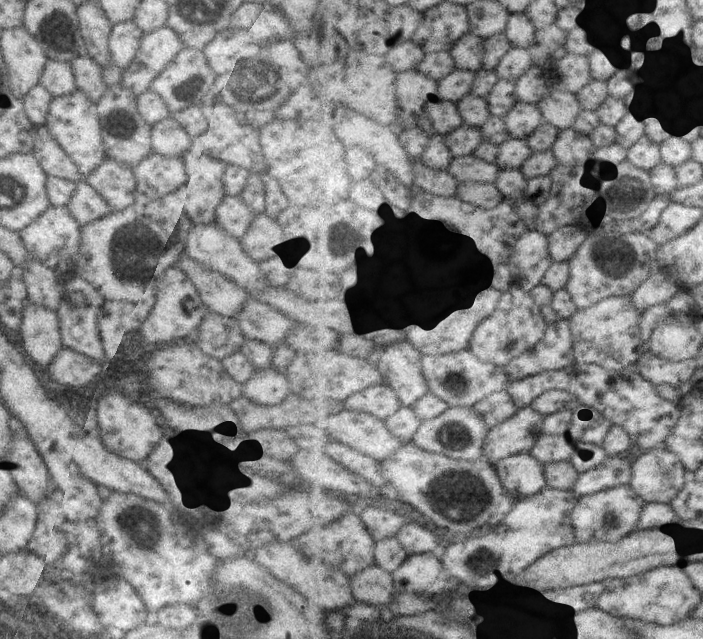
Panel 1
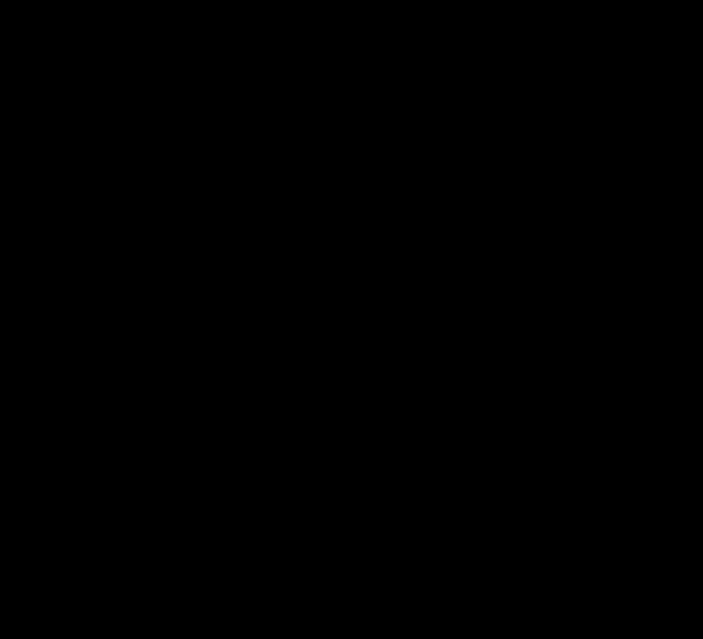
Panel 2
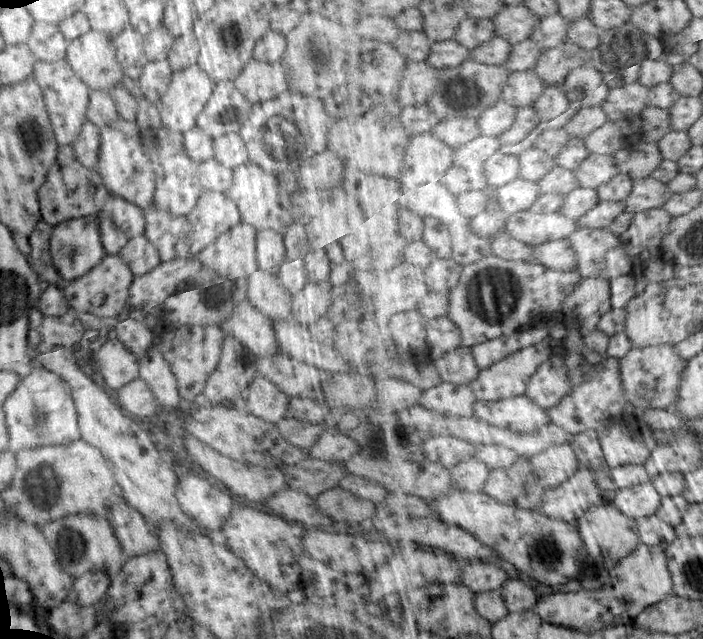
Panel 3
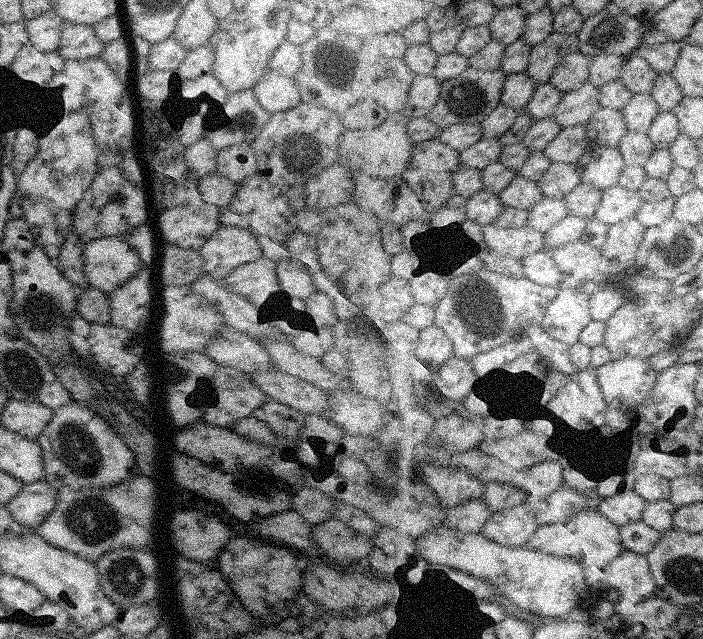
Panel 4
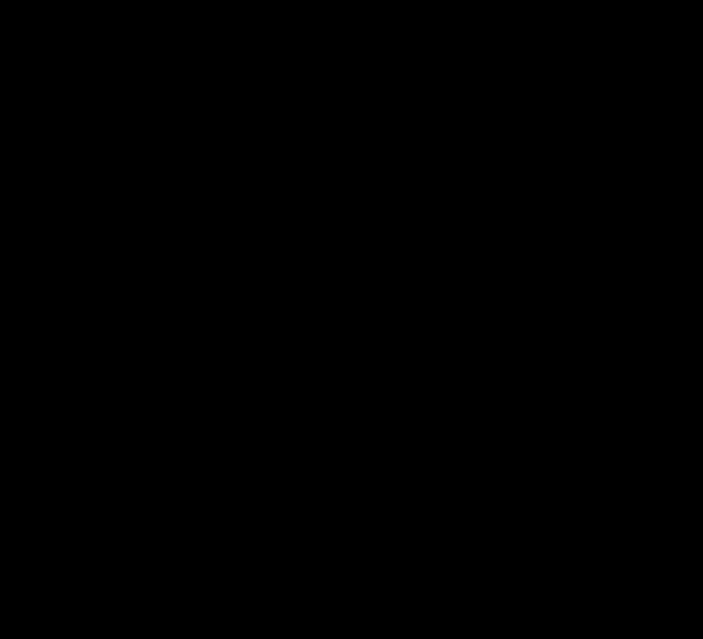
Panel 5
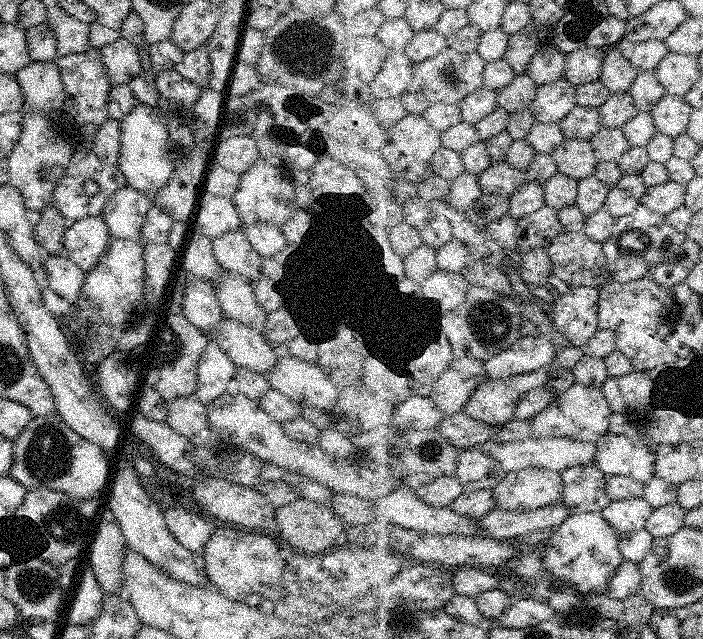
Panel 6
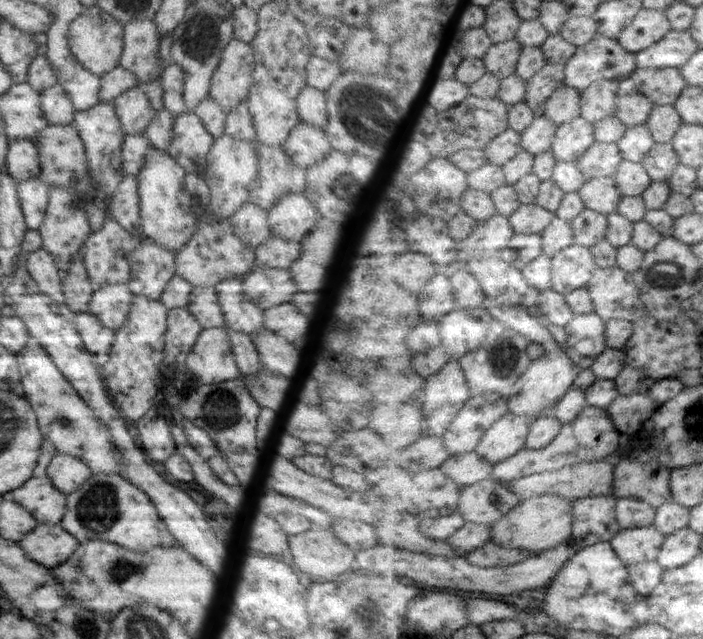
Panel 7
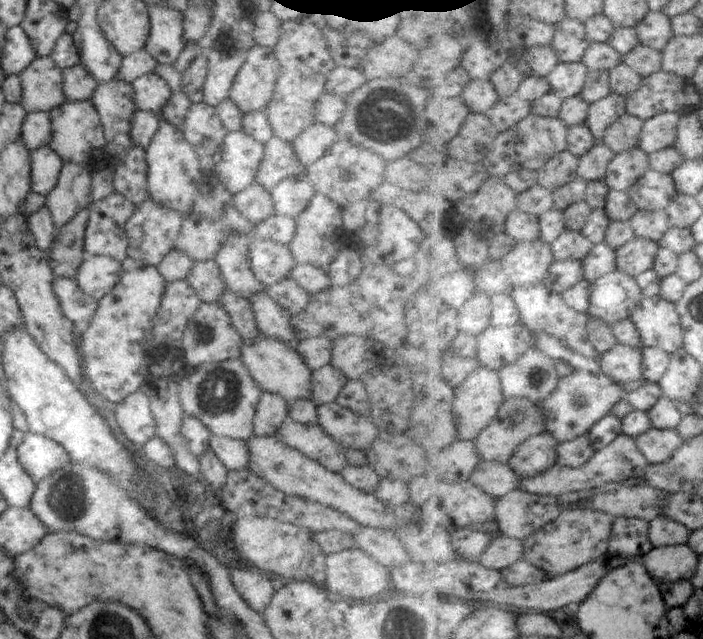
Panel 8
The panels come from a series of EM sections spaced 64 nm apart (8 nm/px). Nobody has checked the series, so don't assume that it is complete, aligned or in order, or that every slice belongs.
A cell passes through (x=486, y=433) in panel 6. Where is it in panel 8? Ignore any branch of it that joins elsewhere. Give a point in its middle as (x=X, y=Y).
(x=497, y=479)

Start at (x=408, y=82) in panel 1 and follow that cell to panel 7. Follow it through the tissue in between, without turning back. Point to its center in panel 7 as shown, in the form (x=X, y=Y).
(x=438, y=191)

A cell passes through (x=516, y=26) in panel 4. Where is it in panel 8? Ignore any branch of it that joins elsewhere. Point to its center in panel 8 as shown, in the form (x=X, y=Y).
(x=568, y=80)

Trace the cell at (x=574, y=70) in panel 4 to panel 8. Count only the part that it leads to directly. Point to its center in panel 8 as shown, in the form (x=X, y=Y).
(x=625, y=135)

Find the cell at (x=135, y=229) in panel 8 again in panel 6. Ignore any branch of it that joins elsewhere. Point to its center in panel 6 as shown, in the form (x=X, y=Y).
(x=123, y=214)

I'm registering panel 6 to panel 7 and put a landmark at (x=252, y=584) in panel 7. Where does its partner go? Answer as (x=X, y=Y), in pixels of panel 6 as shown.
(x=230, y=563)

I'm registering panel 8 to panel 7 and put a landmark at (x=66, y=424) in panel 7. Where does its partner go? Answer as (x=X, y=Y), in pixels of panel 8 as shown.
(x=40, y=400)

